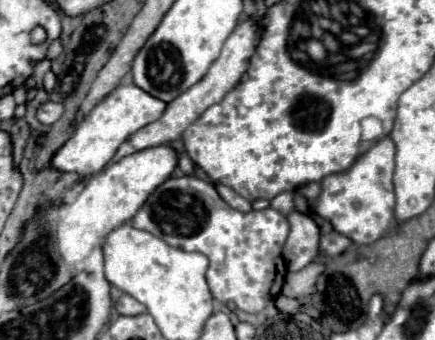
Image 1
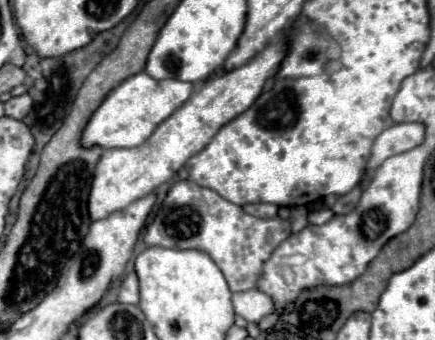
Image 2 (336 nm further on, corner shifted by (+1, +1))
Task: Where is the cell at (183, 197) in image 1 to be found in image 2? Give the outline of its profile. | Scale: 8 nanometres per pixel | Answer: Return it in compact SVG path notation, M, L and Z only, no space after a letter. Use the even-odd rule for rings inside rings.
M179 180L167 194L163 208L157 212L153 222L147 226L143 236L147 246L161 248L197 248L207 252L213 262L221 268L231 292L245 292L255 288L261 262L291 234L287 220L271 218L263 220L243 212L241 206L221 198L215 190L203 188L191 180Z

